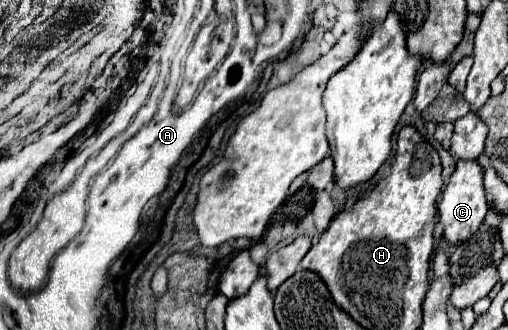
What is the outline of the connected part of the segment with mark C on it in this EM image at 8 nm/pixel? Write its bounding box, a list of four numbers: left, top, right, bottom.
[437,160,489,244]

